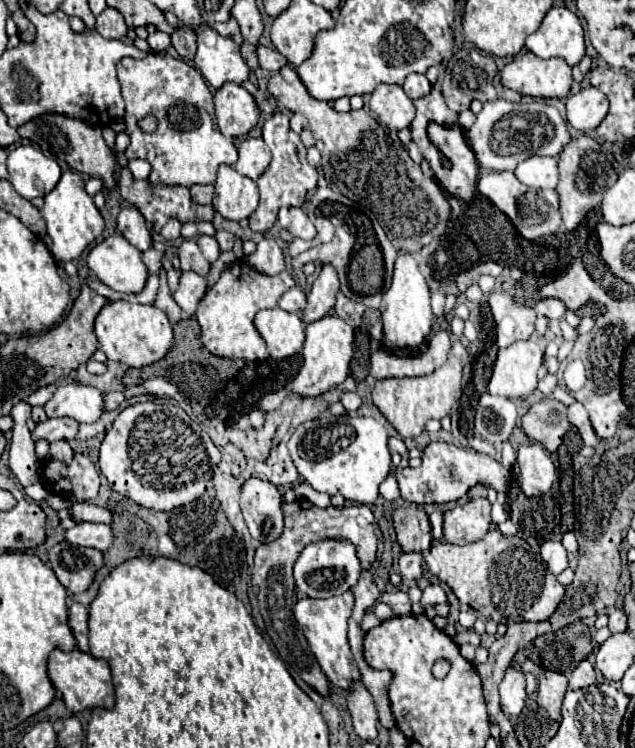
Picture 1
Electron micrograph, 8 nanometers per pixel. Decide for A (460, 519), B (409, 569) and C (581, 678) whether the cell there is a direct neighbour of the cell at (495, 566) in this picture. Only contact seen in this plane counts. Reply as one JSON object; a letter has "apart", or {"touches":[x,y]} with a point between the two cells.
{"A":{"touches":[470,542]},"B":{"touches":[423,562]},"C":"apart"}

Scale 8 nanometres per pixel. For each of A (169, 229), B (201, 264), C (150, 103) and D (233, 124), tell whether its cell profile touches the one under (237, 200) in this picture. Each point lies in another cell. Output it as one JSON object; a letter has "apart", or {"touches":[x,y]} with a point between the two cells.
{"A":"apart","B":"apart","C":{"touches":[219,167]},"D":"apart"}

